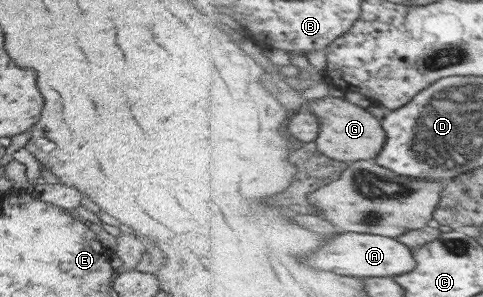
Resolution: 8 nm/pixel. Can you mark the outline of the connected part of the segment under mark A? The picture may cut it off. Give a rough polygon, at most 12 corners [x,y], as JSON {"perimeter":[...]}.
{"perimeter":[[338,231],[308,265],[341,276],[414,271],[394,237]]}

